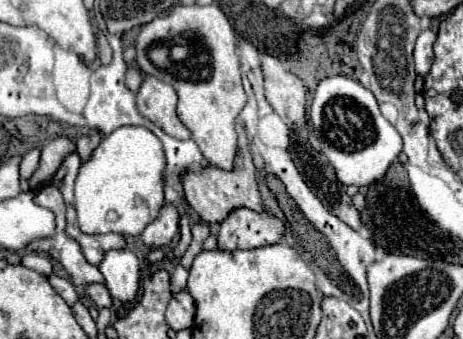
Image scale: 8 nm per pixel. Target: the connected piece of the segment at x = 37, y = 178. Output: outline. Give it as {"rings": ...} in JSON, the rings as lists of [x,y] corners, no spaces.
{"rings":[[[56,138],[56,140],[52,140],[48,146],[44,146],[44,148],[42,148],[42,156],[40,156],[40,166],[38,166],[38,170],[32,174],[32,178],[28,180],[28,182],[30,182],[30,190],[38,190],[38,188],[42,188],[44,184],[48,184],[48,182],[54,178],[56,170],[60,168],[62,160],[64,160],[68,154],[72,154],[74,150],[76,150],[76,146],[74,146],[74,142],[68,140],[68,138]]]}

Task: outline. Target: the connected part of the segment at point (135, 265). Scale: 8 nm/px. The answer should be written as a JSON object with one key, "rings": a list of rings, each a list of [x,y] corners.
{"rings":[[[110,250],[98,266],[112,298],[132,302],[140,288],[140,261],[130,250]]]}

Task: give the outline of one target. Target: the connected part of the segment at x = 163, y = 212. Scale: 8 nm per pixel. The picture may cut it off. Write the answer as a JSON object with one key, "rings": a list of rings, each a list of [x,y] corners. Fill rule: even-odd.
{"rings":[[[164,204],[160,208],[158,218],[144,228],[140,238],[150,248],[162,248],[172,242],[172,238],[178,234],[178,210],[172,204]]]}

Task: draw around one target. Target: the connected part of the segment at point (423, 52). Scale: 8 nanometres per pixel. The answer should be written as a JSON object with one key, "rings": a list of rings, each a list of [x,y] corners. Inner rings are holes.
{"rings":[[[424,30],[416,40],[414,64],[416,64],[418,76],[426,76],[430,72],[430,66],[432,66],[432,60],[434,60],[434,52],[432,52],[434,40],[436,40],[436,34],[432,30]]]}

